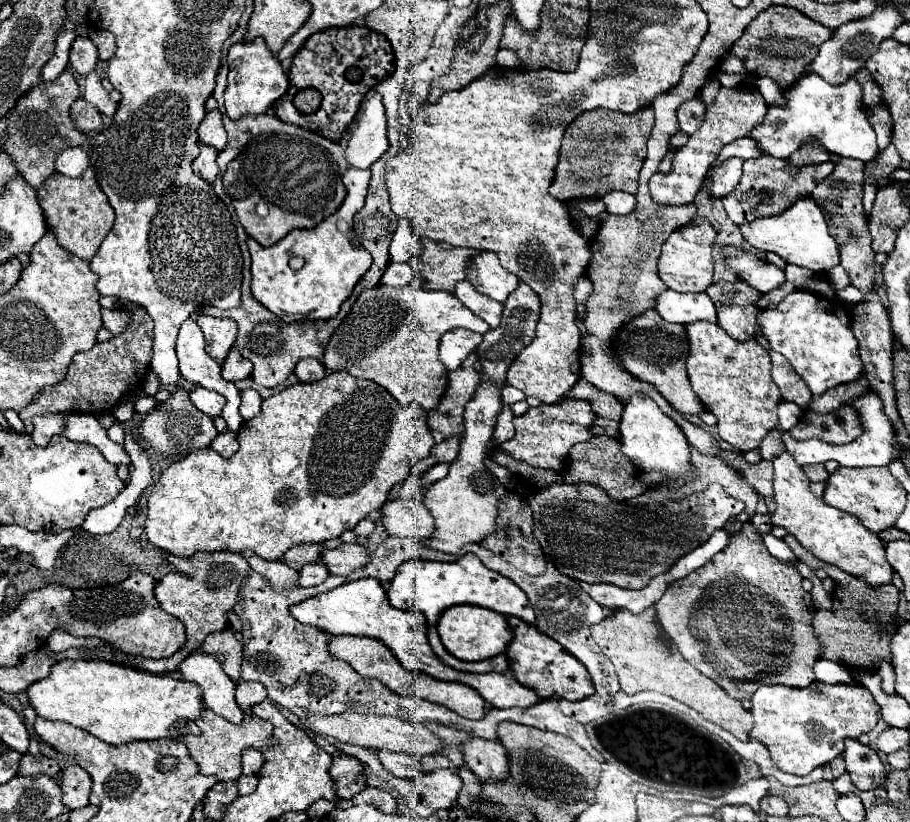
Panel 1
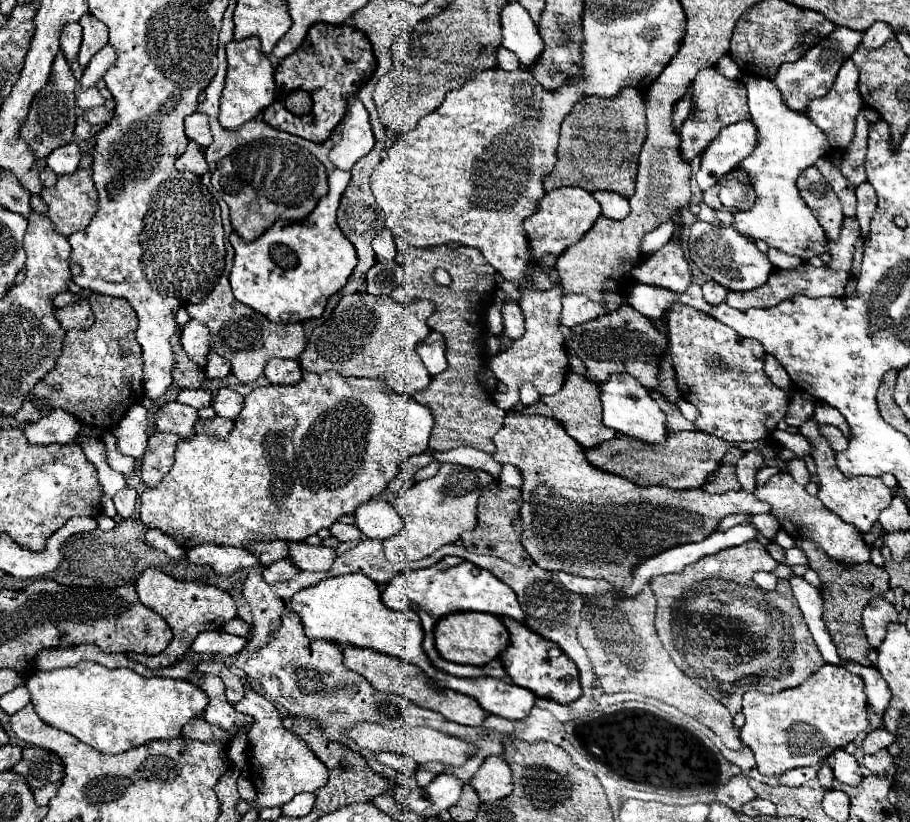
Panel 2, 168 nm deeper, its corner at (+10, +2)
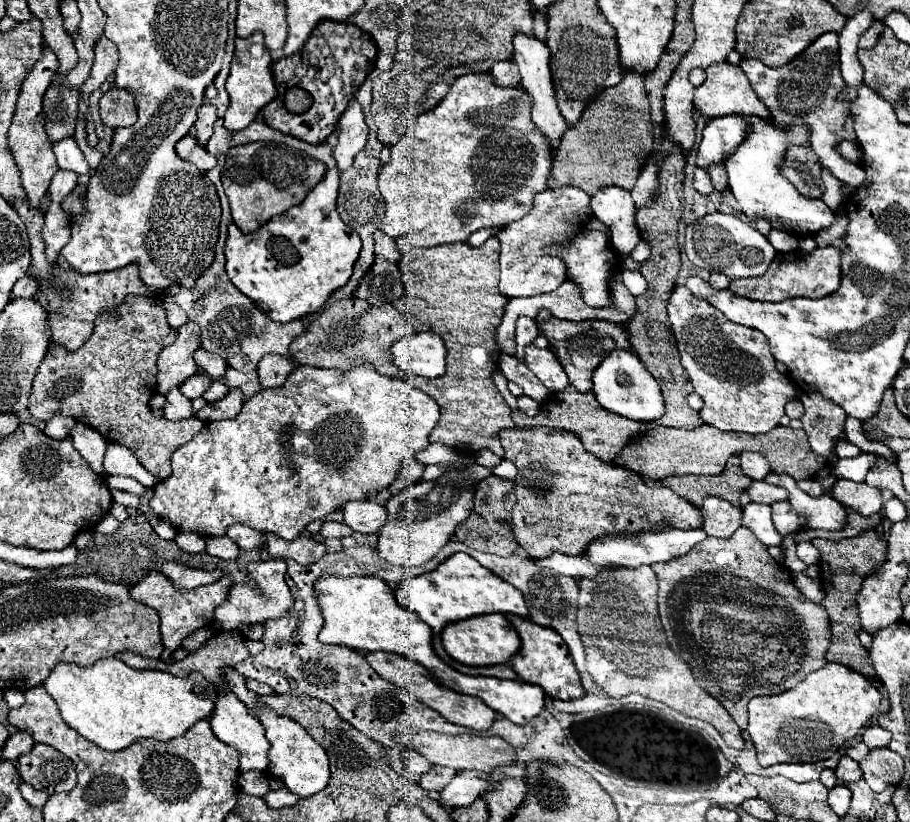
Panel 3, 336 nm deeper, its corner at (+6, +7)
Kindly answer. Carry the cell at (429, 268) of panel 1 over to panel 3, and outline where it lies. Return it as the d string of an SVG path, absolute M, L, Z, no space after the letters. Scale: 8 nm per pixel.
M491 237L481 247L469 247L467 243L445 243L435 245L429 249L413 247L403 259L399 261L399 267L403 271L403 285L405 293L401 299L397 299L393 305L407 313L415 331L435 331L445 339L447 345L447 371L445 375L437 379L425 379L419 383L413 383L413 387L421 389L423 393L431 395L435 403L441 407L441 419L435 425L433 433L429 435L431 443L443 443L461 455L473 457L481 449L491 449L495 455L503 457L503 447L497 441L497 433L505 427L515 427L511 421L511 409L499 395L491 373L499 367L499 355L495 343L495 327L501 323L507 297L501 297L497 285L499 285L499 239Z

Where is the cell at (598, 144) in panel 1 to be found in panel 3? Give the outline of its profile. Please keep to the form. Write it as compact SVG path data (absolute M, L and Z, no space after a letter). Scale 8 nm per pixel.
M625 73L621 77L621 81L613 87L607 87L601 97L597 97L593 103L589 103L579 121L571 127L565 129L563 137L561 137L561 145L553 157L553 171L549 175L547 185L549 187L563 187L563 185L575 185L581 187L587 195L595 195L597 189L601 187L623 187L627 191L633 189L637 175L645 163L645 159L649 157L651 149L653 149L653 123L651 123L651 113L649 113L649 99L647 93L643 89L643 75L639 73Z

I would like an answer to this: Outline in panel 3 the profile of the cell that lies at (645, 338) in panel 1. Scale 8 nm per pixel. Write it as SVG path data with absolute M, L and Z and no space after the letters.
M551 317L541 325L541 331L547 335L549 345L557 353L569 381L579 389L579 391L589 391L591 389L591 375L597 365L615 349L631 349L629 343L629 331L621 323L609 323L609 321L565 321L565 319L555 319Z

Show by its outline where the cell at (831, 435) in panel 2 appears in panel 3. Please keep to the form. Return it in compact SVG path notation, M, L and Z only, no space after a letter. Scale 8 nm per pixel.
M839 439L835 445L835 451L839 457L857 457L857 453L861 453L861 449L857 445L853 445L849 439Z

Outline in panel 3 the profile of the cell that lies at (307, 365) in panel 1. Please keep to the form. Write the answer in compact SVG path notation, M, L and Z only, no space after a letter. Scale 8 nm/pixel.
M265 355L259 361L259 381L261 387L279 387L285 383L287 375L293 371L293 359L291 357L281 357L281 355Z

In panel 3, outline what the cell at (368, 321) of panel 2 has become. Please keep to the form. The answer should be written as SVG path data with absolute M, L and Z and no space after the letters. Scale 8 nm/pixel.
M343 299L335 301L329 309L325 309L317 321L309 325L309 329L293 341L289 353L295 361L309 367L329 367L349 371L363 363L373 363L375 369L391 379L405 379L407 373L393 363L391 347L393 341L413 333L409 319L399 313L393 305L385 303L381 307L373 307L369 301L363 299Z

